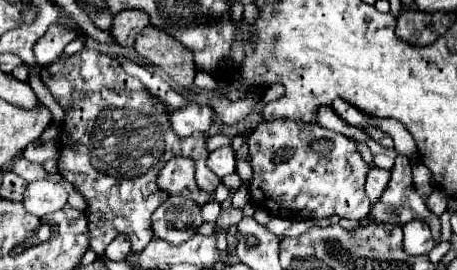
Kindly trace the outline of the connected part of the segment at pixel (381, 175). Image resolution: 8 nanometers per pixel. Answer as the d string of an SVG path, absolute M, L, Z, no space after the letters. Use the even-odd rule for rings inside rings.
M373 167L367 175L367 183L365 183L365 193L369 197L369 201L379 201L379 197L383 195L383 189L387 189L391 179L391 173L379 167Z

